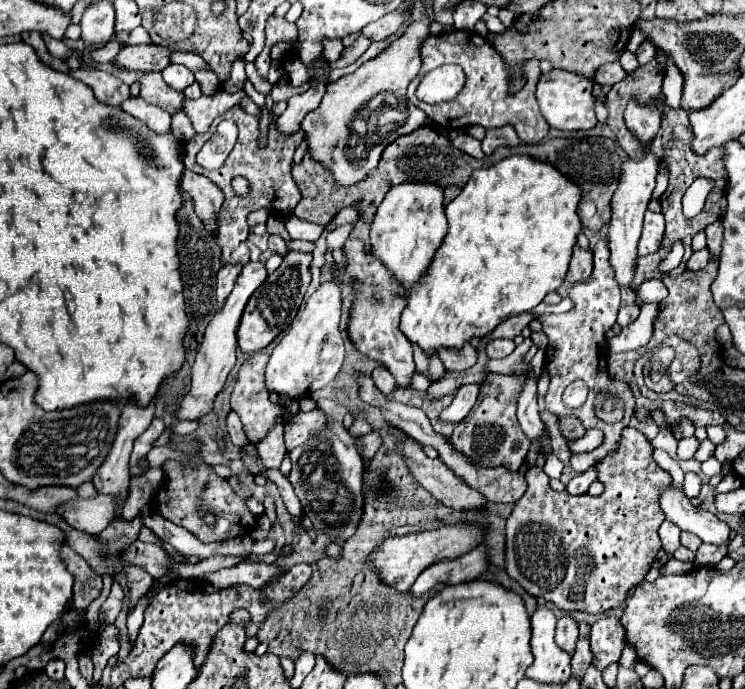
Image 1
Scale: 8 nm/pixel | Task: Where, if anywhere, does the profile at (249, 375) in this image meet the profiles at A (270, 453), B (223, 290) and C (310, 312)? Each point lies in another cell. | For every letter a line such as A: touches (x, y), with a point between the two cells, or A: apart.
A: touches (270, 430)
B: apart
C: touches (264, 374)

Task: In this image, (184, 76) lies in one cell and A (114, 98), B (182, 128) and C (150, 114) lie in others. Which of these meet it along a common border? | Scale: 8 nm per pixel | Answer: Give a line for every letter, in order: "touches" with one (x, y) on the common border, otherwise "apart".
A: apart
B: apart
C: apart

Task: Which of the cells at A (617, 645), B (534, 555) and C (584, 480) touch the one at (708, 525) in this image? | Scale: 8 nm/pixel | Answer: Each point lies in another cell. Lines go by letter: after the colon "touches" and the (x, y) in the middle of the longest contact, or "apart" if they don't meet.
A: apart
B: touches (659, 501)
C: apart

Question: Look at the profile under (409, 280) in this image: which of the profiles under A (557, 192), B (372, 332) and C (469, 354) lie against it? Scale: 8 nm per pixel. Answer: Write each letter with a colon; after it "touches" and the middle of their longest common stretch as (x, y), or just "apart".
A: touches (435, 251)
B: touches (389, 270)
C: apart

